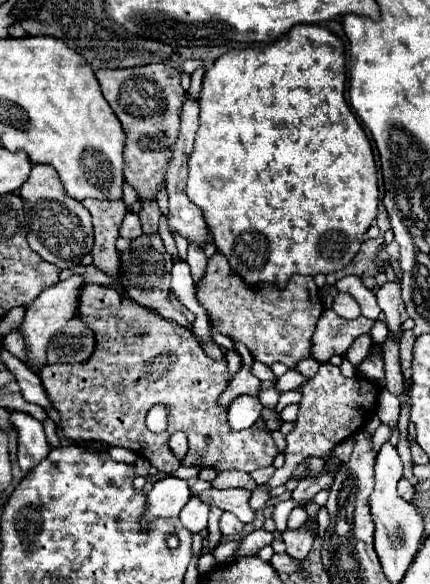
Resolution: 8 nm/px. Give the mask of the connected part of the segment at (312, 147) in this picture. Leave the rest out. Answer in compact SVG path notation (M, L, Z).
M295 25L281 39L247 49L231 49L205 71L203 89L199 95L199 131L195 137L195 149L189 155L189 179L185 193L189 199L203 211L203 217L213 233L217 249L229 259L231 269L241 275L249 285L273 283L277 287L285 287L289 277L295 273L301 275L317 275L317 273L333 273L343 269L359 251L363 243L363 235L369 229L371 221L377 215L379 203L379 187L377 187L377 165L371 143L359 125L357 117L351 113L345 103L345 47L343 41L321 25Z

